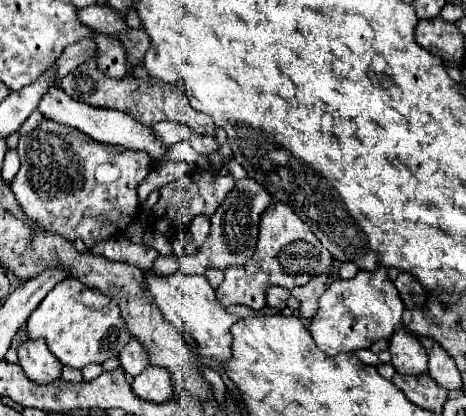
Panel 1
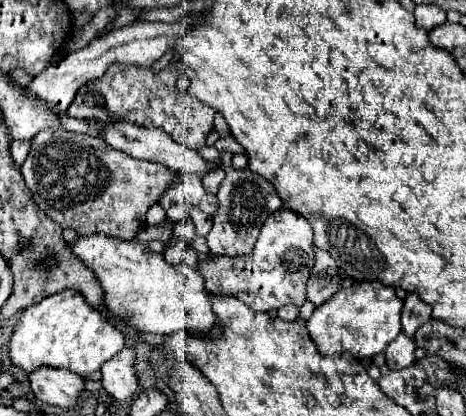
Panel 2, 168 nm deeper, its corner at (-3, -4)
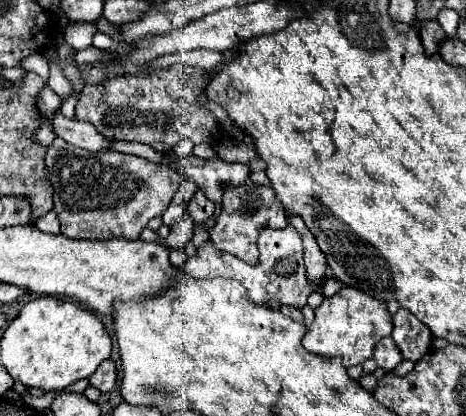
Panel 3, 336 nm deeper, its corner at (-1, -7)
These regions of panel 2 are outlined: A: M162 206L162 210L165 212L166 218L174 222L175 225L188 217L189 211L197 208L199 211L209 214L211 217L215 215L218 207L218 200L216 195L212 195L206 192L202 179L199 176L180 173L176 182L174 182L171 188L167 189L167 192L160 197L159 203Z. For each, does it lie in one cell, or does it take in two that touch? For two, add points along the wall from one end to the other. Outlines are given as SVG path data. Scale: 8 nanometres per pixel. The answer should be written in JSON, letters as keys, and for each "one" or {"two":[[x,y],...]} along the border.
{"A":"one"}

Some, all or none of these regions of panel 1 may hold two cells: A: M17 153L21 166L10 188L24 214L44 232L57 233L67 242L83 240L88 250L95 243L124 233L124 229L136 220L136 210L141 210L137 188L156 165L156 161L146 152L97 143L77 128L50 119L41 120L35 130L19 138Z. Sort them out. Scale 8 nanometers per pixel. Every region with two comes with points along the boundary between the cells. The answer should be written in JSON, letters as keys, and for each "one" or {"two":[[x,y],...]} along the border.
{"A":"one"}

